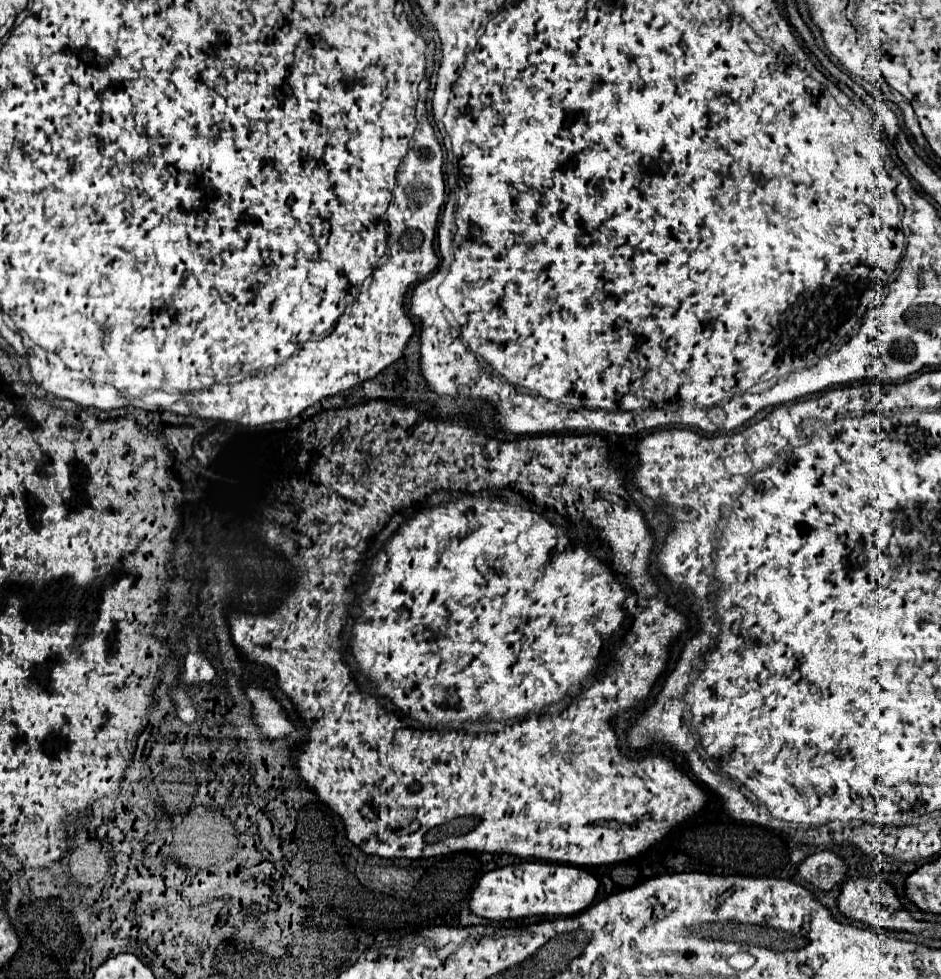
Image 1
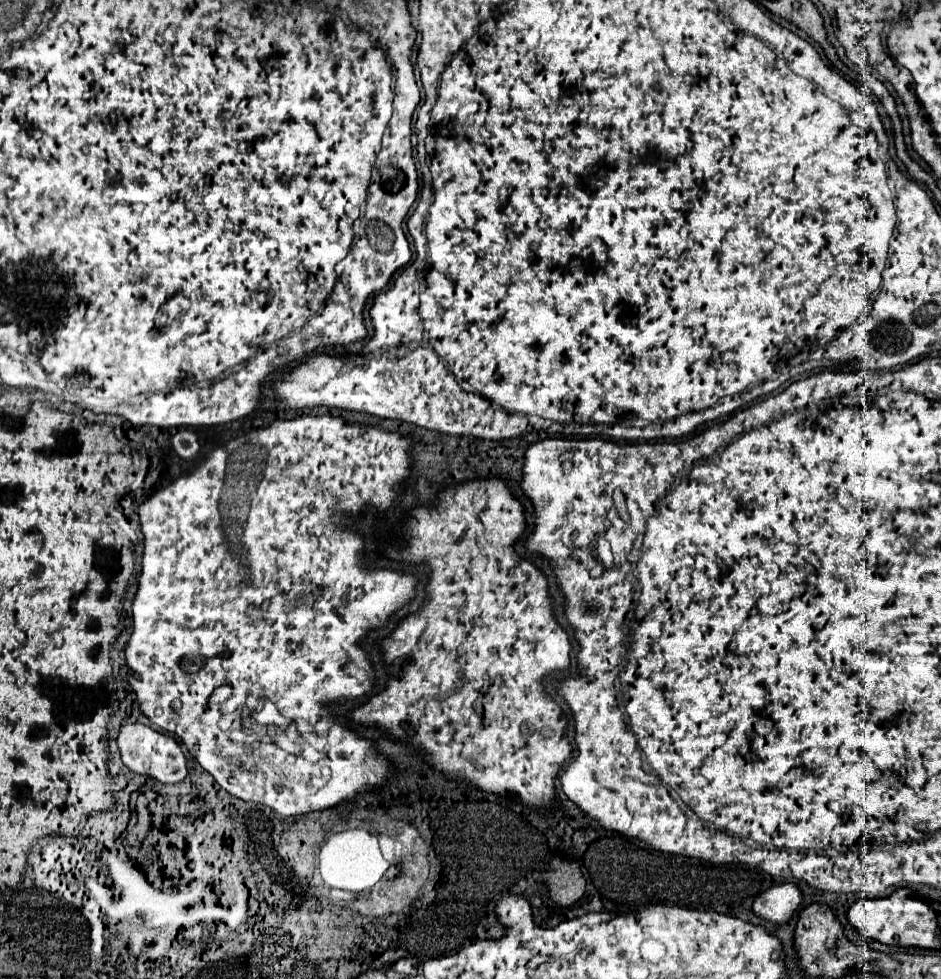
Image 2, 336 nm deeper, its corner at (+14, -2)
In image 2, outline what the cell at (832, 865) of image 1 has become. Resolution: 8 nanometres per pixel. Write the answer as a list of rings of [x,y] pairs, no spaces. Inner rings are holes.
[[[785,882],[779,886],[771,886],[763,894],[759,894],[753,902],[753,912],[767,922],[785,924],[791,920],[793,912],[801,902],[801,892],[795,884]]]

